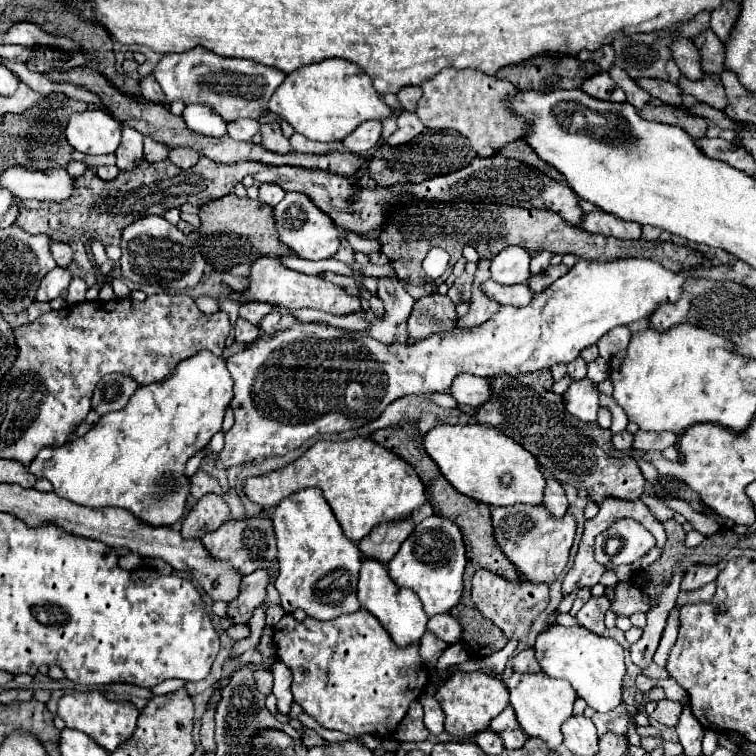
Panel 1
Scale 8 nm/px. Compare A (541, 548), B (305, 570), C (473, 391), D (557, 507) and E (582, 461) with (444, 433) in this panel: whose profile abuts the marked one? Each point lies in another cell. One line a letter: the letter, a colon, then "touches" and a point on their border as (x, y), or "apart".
A: touches (517, 503)
B: apart
C: apart
D: touches (544, 491)
E: touches (511, 439)

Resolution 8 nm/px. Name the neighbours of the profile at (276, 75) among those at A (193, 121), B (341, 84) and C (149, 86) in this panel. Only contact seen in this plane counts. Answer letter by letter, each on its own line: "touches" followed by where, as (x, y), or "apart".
A: touches (210, 110)
B: touches (274, 91)
C: touches (159, 85)

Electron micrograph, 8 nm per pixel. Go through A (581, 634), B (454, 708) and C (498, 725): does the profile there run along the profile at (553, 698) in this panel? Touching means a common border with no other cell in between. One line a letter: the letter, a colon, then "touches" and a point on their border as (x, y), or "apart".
A: touches (563, 679)
B: touches (508, 692)
C: touches (515, 715)

